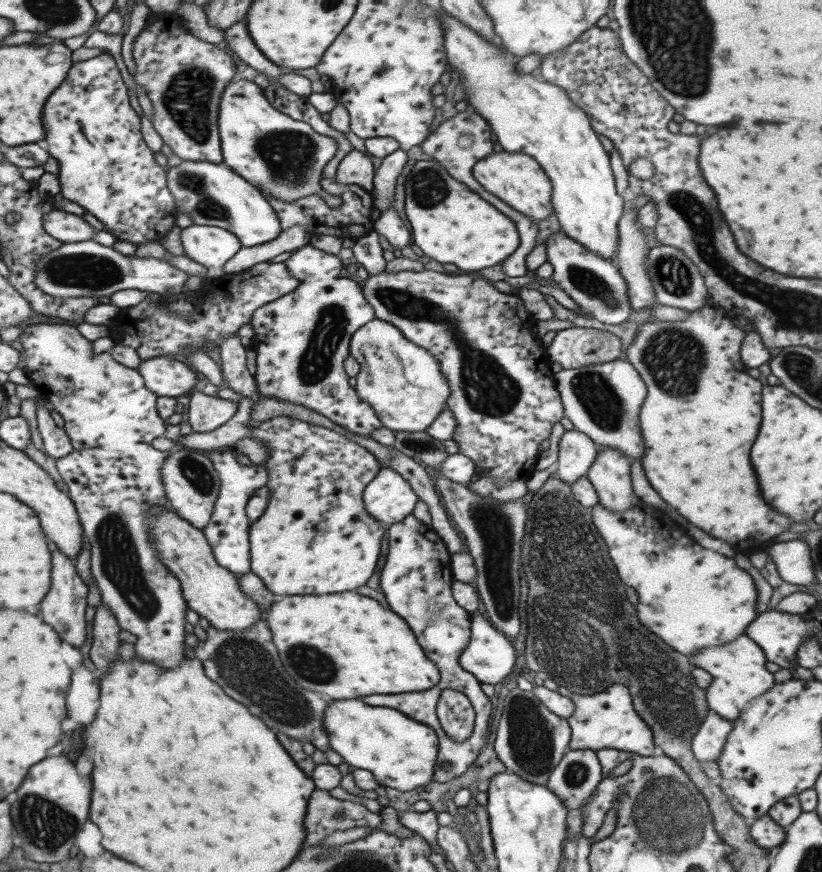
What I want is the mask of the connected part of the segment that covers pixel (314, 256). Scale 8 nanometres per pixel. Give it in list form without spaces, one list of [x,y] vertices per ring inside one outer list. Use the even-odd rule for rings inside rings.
[[[310,244],[293,250],[283,265],[287,267],[289,275],[293,275],[295,279],[299,280],[339,278],[339,272],[343,268],[343,263],[337,255],[315,249]]]

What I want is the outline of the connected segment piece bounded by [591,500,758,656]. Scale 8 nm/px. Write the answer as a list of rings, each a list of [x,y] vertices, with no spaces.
[[[636,500],[633,508],[625,512],[609,512],[595,504],[591,508],[591,521],[609,546],[611,560],[623,584],[631,586],[639,602],[635,604],[639,622],[643,622],[653,634],[681,654],[695,654],[701,648],[723,646],[735,641],[745,633],[745,628],[757,616],[757,590],[751,576],[738,568],[733,558],[721,556],[713,550],[705,550],[693,544],[689,536],[671,526],[653,528],[653,507]]]

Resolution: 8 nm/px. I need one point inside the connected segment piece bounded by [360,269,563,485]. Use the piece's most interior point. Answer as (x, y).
(502, 394)

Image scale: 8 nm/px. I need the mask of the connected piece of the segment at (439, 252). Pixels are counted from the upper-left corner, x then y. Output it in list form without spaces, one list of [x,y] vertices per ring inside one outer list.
[[[415,162],[403,186],[403,211],[411,226],[411,240],[425,256],[441,264],[455,264],[469,274],[505,260],[519,246],[515,224],[477,194],[469,192],[465,184],[453,180],[439,163]]]

